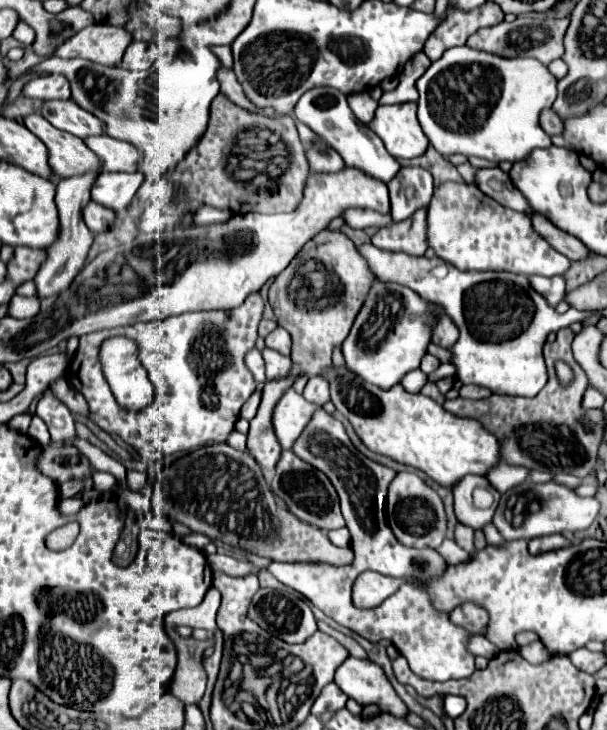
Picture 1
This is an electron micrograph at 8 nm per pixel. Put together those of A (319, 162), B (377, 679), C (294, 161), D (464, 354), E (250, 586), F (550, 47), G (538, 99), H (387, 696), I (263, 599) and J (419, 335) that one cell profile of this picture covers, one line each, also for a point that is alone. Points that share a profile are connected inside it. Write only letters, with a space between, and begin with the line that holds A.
A
B H
C
D
E
F
G
I
J

